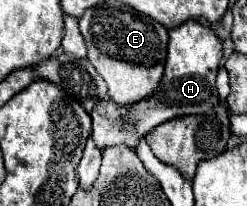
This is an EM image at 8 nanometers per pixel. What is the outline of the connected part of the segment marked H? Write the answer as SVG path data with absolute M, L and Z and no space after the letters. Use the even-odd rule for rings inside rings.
M189 20L187 24L169 30L165 72L163 72L163 80L159 82L159 88L149 96L149 100L139 100L139 104L127 104L127 108L115 104L113 100L101 100L99 104L95 104L95 108L91 110L91 120L93 120L91 138L95 146L101 152L103 148L115 144L135 150L139 140L155 126L179 116L203 114L211 110L219 102L217 88L215 88L215 74L221 64L221 56L223 56L221 42L211 28L205 28L199 22Z

